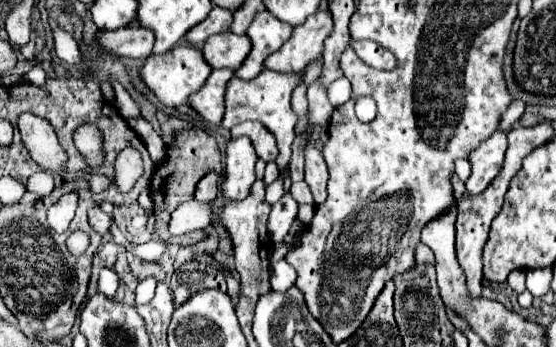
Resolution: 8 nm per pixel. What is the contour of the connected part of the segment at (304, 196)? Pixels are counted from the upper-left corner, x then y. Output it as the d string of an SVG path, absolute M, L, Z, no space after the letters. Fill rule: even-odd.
M301 181L301 183L293 183L293 185L291 185L291 193L293 193L293 197L295 197L297 203L315 205L313 195L311 195L311 191L309 191L309 185L307 185L305 181Z

